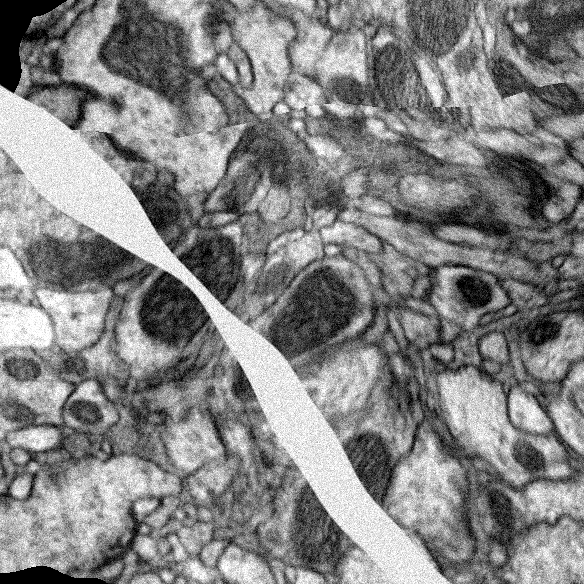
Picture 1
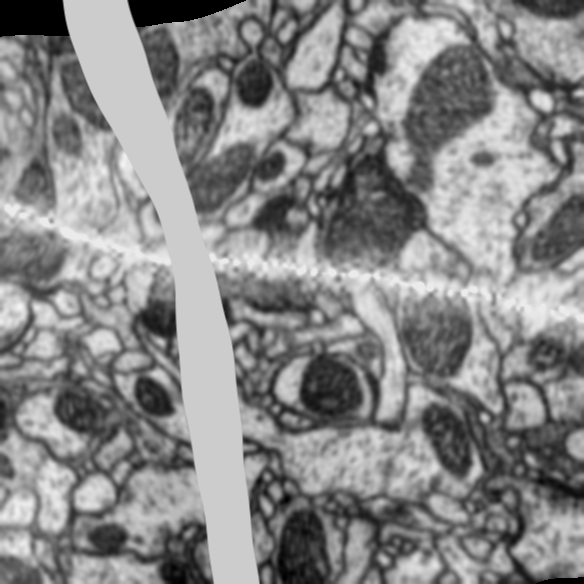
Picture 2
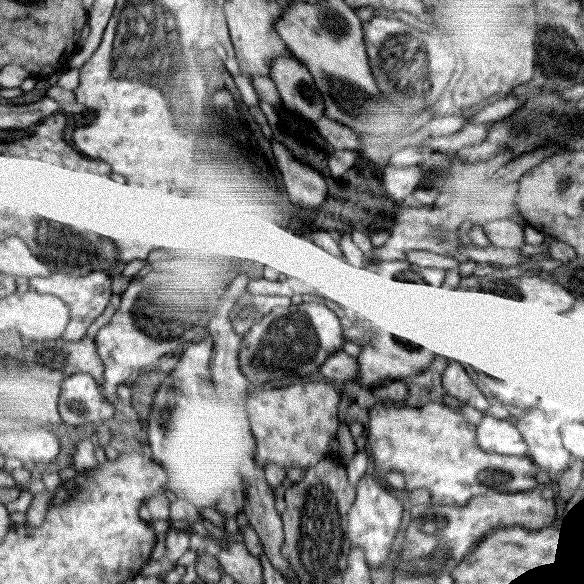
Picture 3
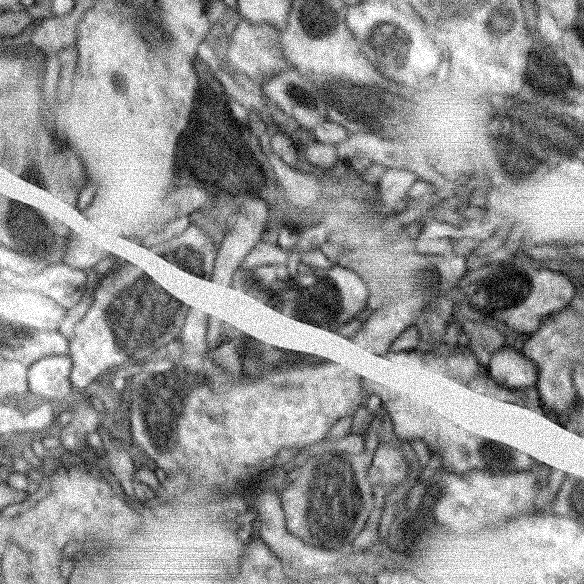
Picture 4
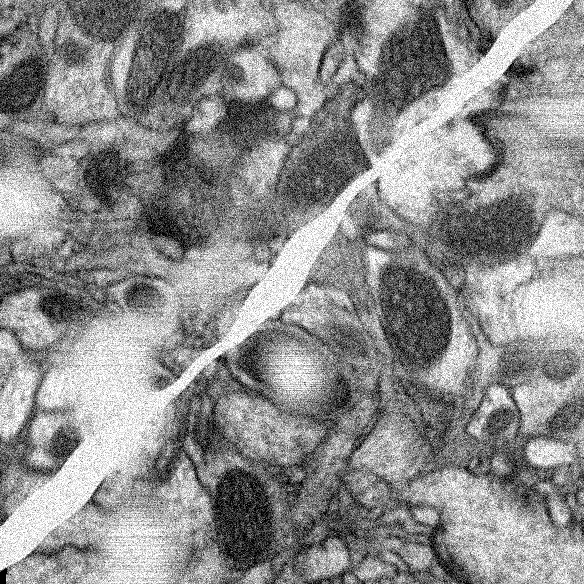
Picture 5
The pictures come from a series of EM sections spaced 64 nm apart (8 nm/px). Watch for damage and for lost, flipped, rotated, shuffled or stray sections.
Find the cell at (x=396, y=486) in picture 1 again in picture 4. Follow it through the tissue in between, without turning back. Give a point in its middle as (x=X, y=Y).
(x=389, y=468)

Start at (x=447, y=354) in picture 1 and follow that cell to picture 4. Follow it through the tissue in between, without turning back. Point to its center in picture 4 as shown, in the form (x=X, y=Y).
(x=407, y=342)

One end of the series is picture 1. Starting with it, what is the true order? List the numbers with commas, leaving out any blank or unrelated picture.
1, 5, 3, 2, 4

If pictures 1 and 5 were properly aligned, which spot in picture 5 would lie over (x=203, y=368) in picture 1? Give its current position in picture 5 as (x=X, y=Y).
(x=392, y=391)

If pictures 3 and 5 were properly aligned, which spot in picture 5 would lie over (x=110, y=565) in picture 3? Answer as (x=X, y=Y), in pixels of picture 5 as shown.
(x=487, y=570)

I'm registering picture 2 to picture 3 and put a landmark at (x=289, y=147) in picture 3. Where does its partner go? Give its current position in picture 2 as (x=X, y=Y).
(x=301, y=221)

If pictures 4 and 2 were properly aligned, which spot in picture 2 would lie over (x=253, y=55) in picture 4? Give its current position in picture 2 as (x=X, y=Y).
(x=315, y=126)

